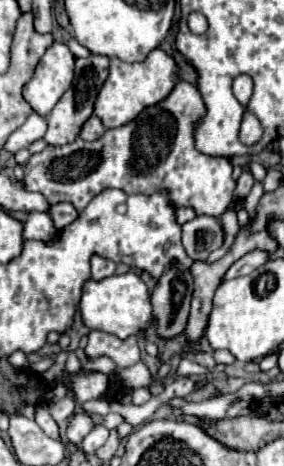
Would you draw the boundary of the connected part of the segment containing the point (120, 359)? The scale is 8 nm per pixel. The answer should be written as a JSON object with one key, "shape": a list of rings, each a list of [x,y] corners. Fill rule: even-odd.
{"shape":[[[90,332],[90,340],[88,346],[84,348],[86,358],[98,358],[98,356],[108,356],[112,358],[120,368],[128,368],[134,366],[136,362],[140,362],[140,354],[138,354],[138,344],[134,336],[128,336],[126,340],[120,340],[114,334],[106,334],[106,332]]]}

